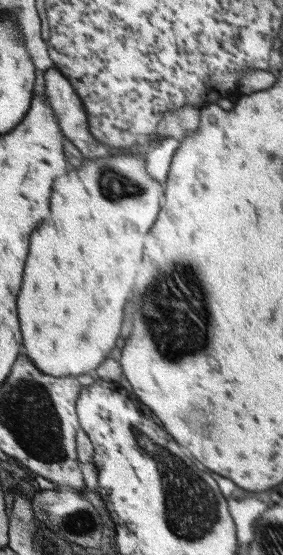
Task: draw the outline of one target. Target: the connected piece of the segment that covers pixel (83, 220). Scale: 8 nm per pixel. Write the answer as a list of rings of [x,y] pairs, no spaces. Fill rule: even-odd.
[[[140,154],[84,160],[82,168],[76,168],[68,176],[62,176],[60,184],[56,184],[56,196],[52,196],[52,218],[44,220],[44,228],[40,228],[40,232],[36,232],[36,240],[32,240],[32,260],[28,260],[28,280],[24,280],[24,292],[20,292],[20,324],[24,324],[24,348],[27,348],[25,354],[44,374],[56,378],[89,374],[110,356],[120,336],[124,304],[134,288],[136,266],[142,262],[142,242],[158,218],[162,196],[164,196],[162,186],[148,174],[146,161]]]

